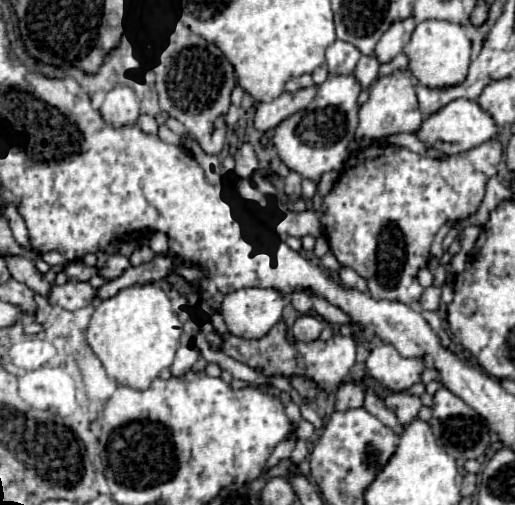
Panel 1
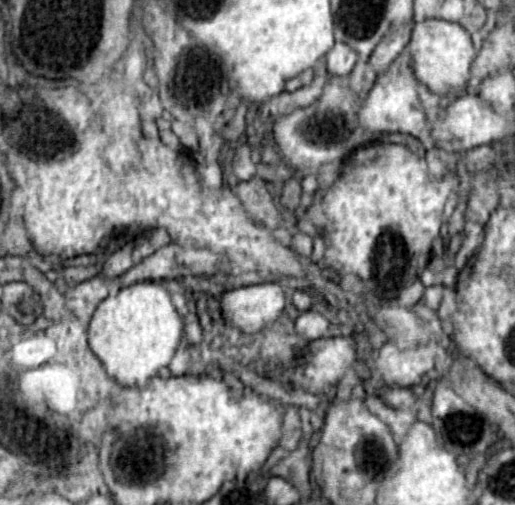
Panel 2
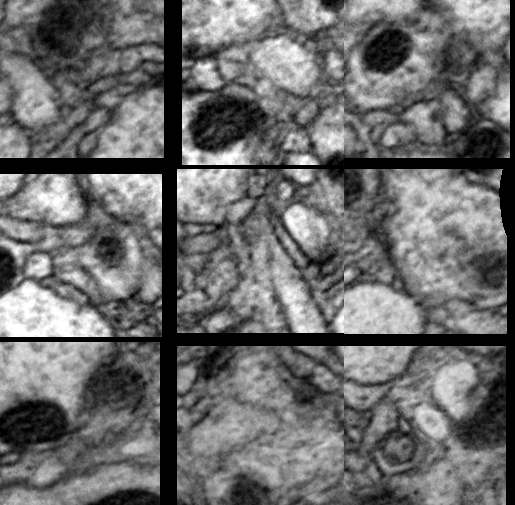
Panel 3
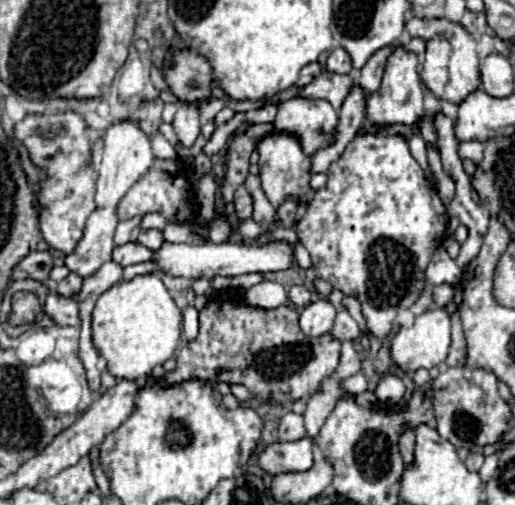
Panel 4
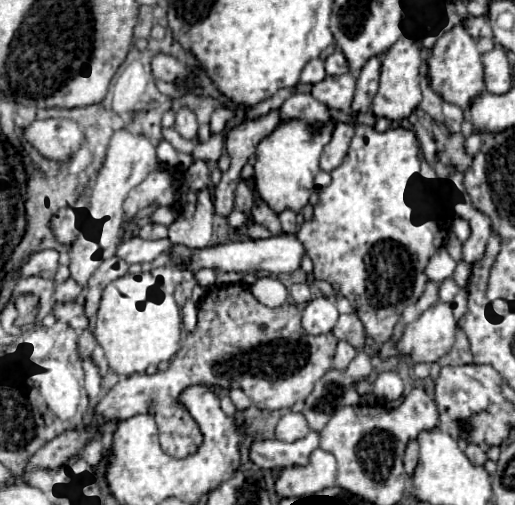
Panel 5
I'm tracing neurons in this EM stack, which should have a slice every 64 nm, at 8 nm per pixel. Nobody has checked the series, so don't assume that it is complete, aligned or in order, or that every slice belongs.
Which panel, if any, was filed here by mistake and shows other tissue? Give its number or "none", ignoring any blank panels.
none

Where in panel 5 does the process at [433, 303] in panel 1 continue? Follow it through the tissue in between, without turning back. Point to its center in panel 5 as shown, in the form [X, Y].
[449, 290]

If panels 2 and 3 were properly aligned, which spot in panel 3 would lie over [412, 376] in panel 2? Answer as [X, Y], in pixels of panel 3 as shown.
[312, 56]

